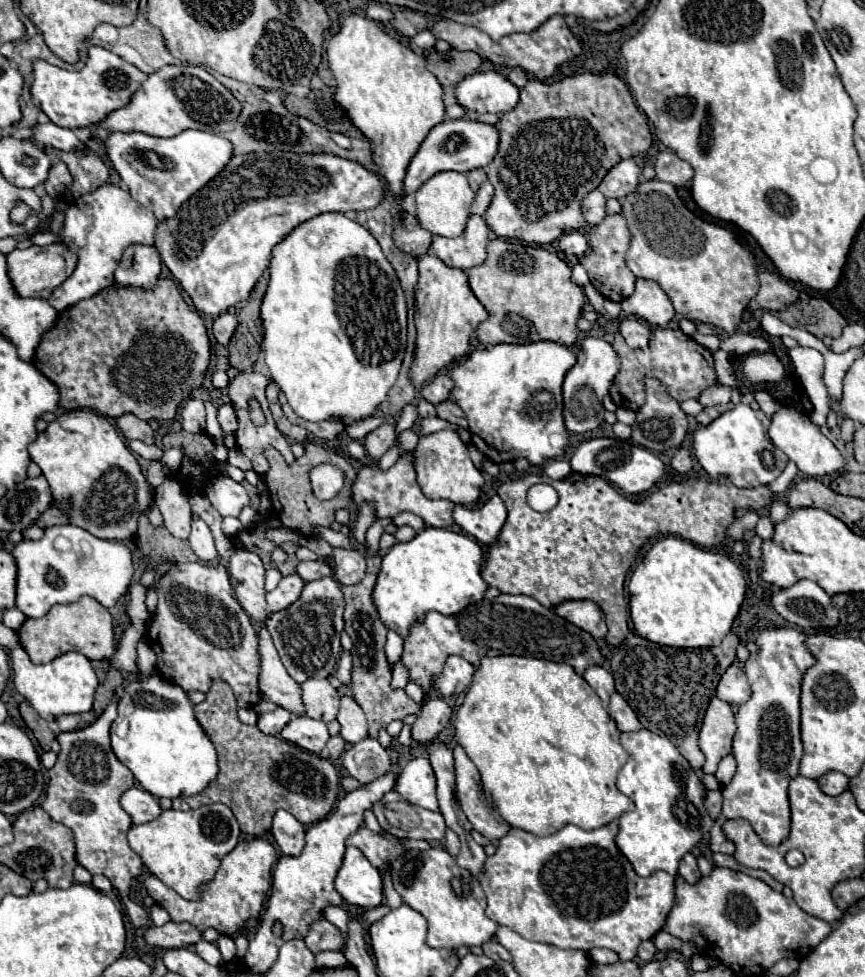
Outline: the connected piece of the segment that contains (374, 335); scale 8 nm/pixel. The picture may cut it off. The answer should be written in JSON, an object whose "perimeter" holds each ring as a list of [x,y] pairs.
{"perimeter":[[[329,212],[329,214],[319,214],[307,222],[303,222],[301,226],[297,226],[283,242],[279,242],[273,248],[273,256],[269,262],[269,286],[267,292],[263,296],[263,304],[261,304],[261,322],[263,322],[263,352],[265,352],[265,362],[267,368],[271,372],[273,382],[277,382],[283,390],[283,394],[287,396],[289,406],[293,408],[293,412],[309,422],[323,422],[327,418],[351,418],[351,420],[363,420],[367,416],[373,416],[373,412],[377,410],[377,406],[385,400],[389,388],[395,384],[401,362],[403,362],[403,354],[405,354],[405,342],[407,342],[407,306],[405,306],[405,294],[403,288],[399,284],[399,278],[395,274],[395,270],[391,268],[391,264],[387,262],[379,242],[371,236],[371,232],[367,228],[363,228],[361,224],[349,220],[345,214],[341,212]]]}

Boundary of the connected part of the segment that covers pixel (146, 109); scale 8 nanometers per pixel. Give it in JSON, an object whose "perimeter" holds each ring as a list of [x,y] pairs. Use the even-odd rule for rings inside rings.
{"perimeter":[[[163,66],[161,70],[149,74],[147,82],[141,84],[141,88],[135,92],[131,102],[125,108],[119,108],[111,112],[101,126],[105,126],[109,132],[143,132],[149,136],[177,136],[179,132],[187,128],[211,132],[211,134],[225,134],[233,130],[237,122],[237,114],[241,114],[241,102],[223,86],[219,80],[215,80],[205,68],[199,66]]]}

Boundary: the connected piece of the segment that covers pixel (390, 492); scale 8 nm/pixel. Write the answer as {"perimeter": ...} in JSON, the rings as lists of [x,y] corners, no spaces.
{"perimeter":[[[403,454],[393,468],[389,468],[387,472],[379,470],[377,466],[363,466],[357,474],[357,480],[353,484],[353,500],[355,504],[361,502],[373,502],[375,504],[375,516],[377,518],[387,518],[387,516],[397,516],[401,512],[413,512],[417,516],[421,516],[425,520],[427,526],[433,528],[449,528],[453,524],[453,502],[449,500],[429,500],[425,498],[425,494],[421,492],[417,480],[415,480],[415,466],[413,466],[413,456],[411,454]]]}

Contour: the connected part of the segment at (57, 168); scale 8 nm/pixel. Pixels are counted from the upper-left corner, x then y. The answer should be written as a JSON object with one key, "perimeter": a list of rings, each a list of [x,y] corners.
{"perimeter":[[[59,160],[59,162],[55,162],[55,164],[51,166],[51,170],[49,170],[49,178],[45,180],[45,190],[47,190],[47,194],[51,194],[53,198],[57,198],[59,194],[63,194],[63,192],[71,186],[71,182],[73,182],[73,178],[71,178],[71,174],[69,174],[65,162]]]}

